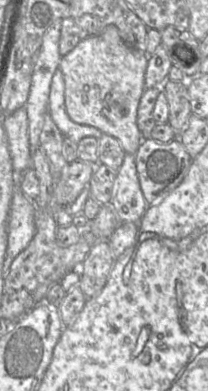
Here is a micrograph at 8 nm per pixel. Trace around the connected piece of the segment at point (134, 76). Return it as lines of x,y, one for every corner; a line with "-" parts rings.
109,25
102,32
86,37
65,56
62,56
59,68
65,82
65,108
72,121
93,126
105,134
115,137
125,153
135,154
143,140
137,125
137,111
141,96
145,90
145,73
148,55
126,44
116,26

